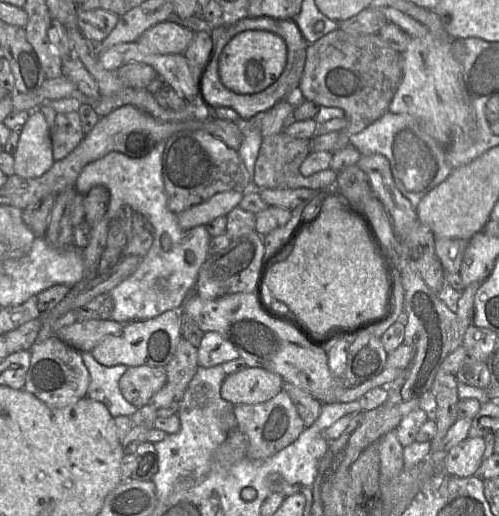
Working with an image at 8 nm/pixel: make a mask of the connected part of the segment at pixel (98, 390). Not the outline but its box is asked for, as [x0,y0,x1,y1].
[81,352,138,418]

